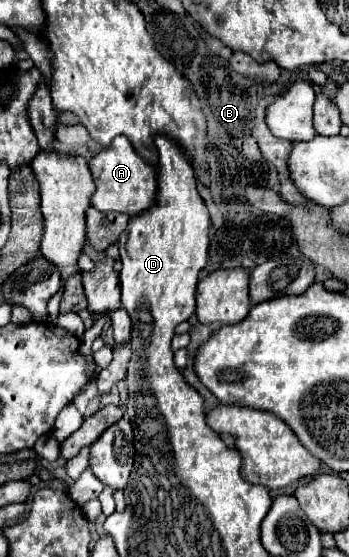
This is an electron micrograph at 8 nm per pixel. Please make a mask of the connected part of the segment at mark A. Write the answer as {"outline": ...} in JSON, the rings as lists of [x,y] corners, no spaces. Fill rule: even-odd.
{"outline":[[[117,136],[113,144],[101,150],[89,162],[97,192],[93,194],[93,206],[99,212],[119,212],[127,216],[139,216],[157,204],[157,176],[155,170],[137,156],[131,142],[125,136]]]}

